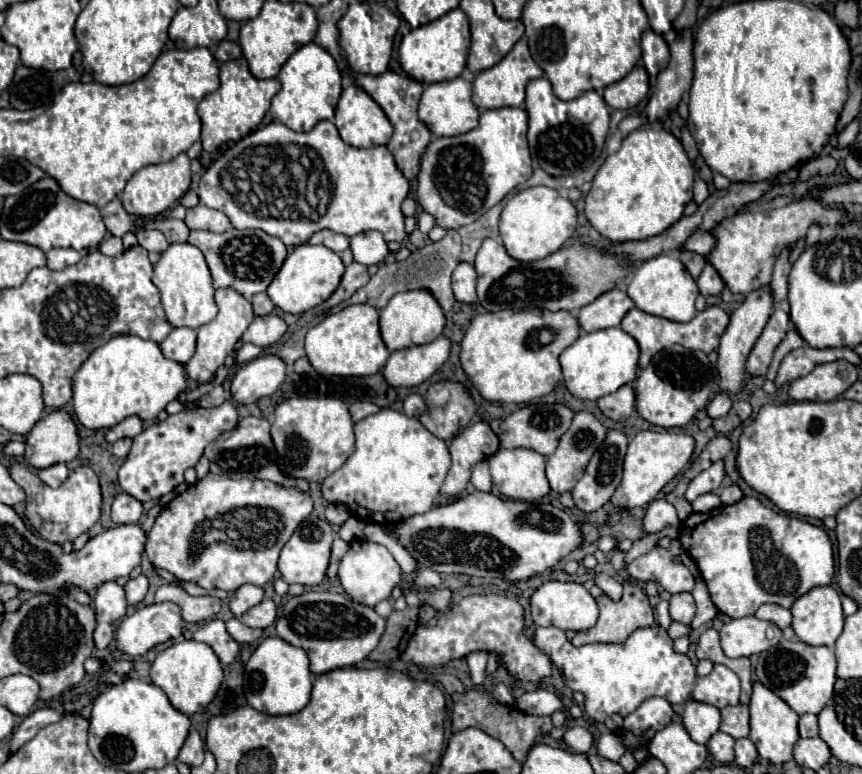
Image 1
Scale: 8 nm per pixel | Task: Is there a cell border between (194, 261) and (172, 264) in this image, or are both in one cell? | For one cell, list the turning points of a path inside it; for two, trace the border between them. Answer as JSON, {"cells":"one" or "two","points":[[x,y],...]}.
{"cells":"one","points":[[184,268]]}

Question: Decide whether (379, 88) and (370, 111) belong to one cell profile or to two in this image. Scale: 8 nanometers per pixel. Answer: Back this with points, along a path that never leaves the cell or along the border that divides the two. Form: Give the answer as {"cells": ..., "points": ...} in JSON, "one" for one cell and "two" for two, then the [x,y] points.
{"cells":"two","points":[[351,82],[361,87],[367,95],[370,95],[371,99],[383,109],[387,119],[391,122],[393,134],[387,146]]}

